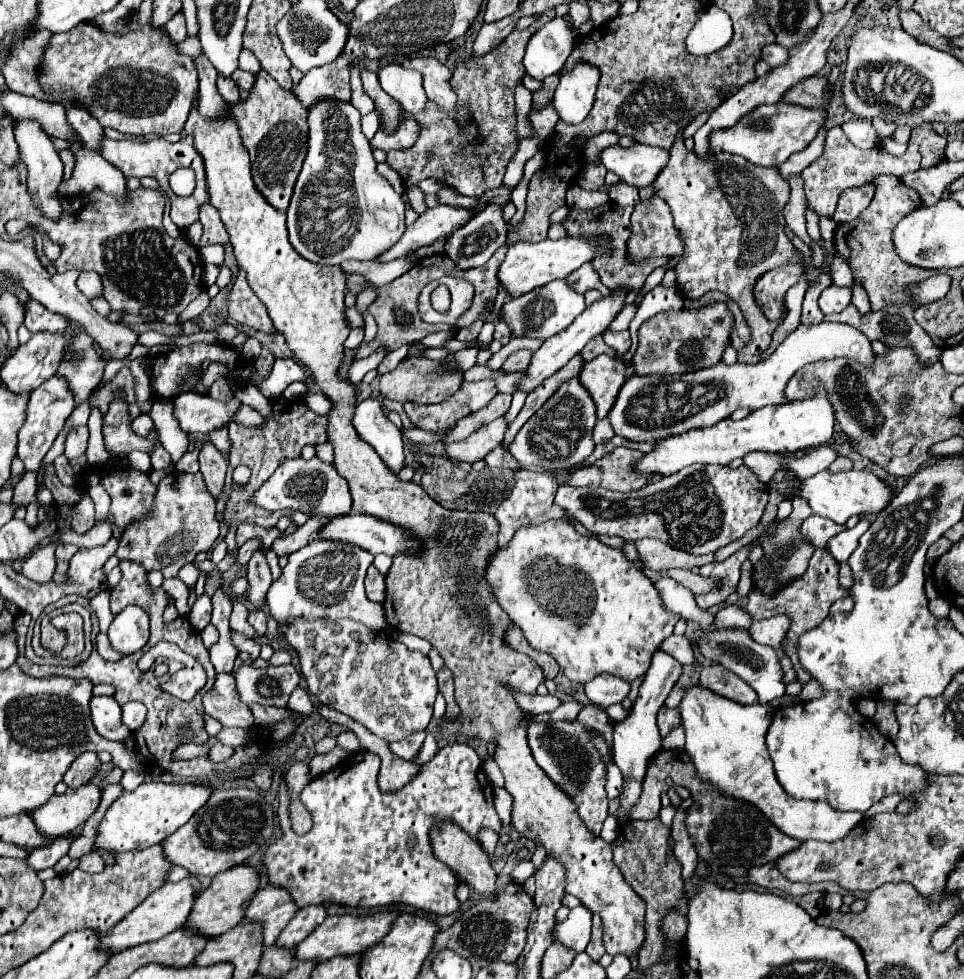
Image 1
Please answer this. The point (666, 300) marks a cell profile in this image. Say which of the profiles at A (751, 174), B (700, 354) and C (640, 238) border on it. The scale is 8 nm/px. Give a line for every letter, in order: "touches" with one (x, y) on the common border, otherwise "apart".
A: touches (679, 292)
B: touches (645, 321)
C: apart

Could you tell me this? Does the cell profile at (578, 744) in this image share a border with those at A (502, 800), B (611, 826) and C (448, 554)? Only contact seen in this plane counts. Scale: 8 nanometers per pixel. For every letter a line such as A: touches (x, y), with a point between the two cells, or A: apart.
A: apart
B: touches (602, 824)
C: touches (557, 785)

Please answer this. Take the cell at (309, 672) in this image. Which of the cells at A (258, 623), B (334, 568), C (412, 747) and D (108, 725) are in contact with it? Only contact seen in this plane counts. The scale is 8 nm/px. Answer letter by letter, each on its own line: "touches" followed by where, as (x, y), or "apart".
A: apart
B: touches (336, 620)
C: touches (412, 734)
D: apart

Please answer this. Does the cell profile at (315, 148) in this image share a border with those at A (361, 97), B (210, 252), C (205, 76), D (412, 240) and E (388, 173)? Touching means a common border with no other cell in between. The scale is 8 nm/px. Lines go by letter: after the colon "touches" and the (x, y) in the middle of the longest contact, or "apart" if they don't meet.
A: touches (356, 108)
B: apart
C: apart
D: touches (393, 243)
E: touches (387, 181)

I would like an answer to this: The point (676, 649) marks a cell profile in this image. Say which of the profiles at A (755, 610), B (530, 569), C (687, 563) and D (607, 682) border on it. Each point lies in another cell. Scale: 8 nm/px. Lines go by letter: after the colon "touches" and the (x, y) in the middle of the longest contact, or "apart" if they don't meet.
A: apart
B: touches (664, 642)
C: apart
D: apart

